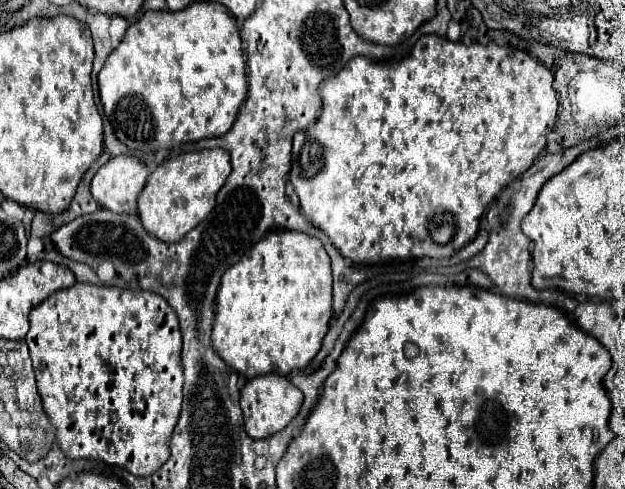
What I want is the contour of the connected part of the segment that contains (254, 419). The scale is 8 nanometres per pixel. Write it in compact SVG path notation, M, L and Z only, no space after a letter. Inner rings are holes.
M262 375L250 379L240 391L240 407L244 413L244 429L252 439L264 439L282 431L300 411L302 391L290 383L284 375Z

